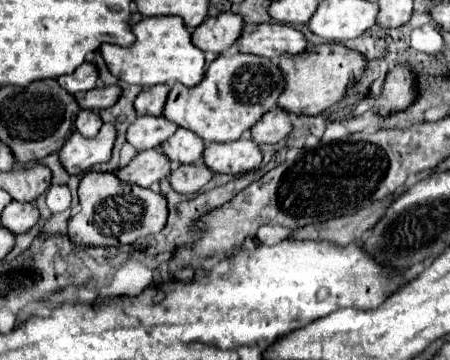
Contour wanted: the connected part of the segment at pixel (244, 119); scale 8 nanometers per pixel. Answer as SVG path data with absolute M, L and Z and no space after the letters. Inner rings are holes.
M236 52L232 56L218 56L206 70L204 80L198 86L186 88L174 82L166 100L162 116L200 136L208 142L234 142L242 132L250 130L270 108L284 88L280 68L274 60ZM250 102L254 106L250 106Z

